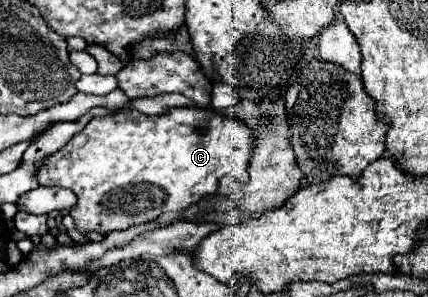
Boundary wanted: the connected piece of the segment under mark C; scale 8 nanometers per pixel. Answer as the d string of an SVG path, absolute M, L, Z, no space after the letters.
M175 107L155 117L139 111L117 111L107 117L93 117L61 151L49 155L37 169L37 181L39 185L69 187L77 195L77 203L71 209L77 229L81 233L95 231L107 235L115 229L147 223L167 211L183 211L195 205L201 197L215 195L223 175L233 173L235 179L245 183L251 149L251 131L237 119L213 115L209 107Z

